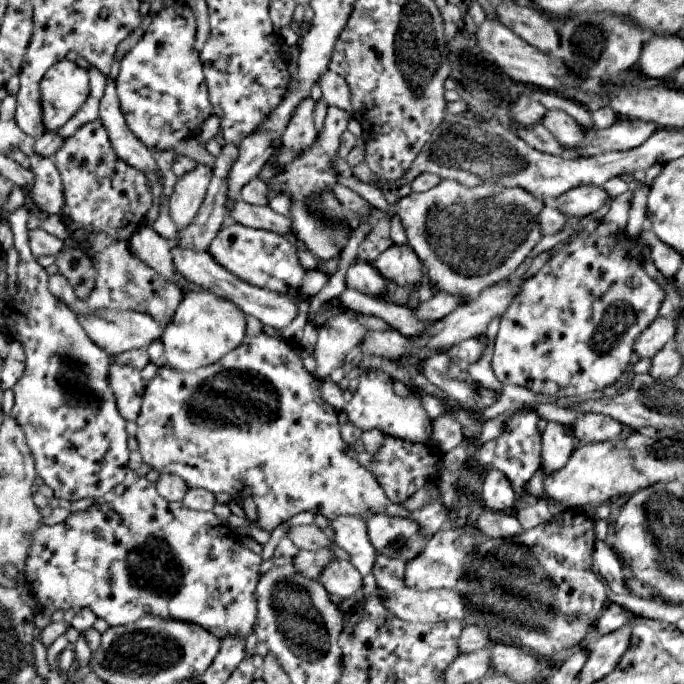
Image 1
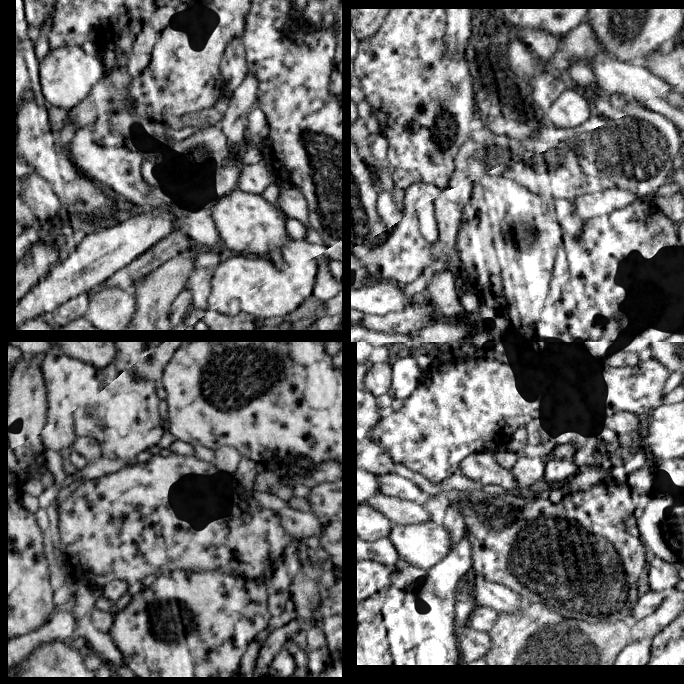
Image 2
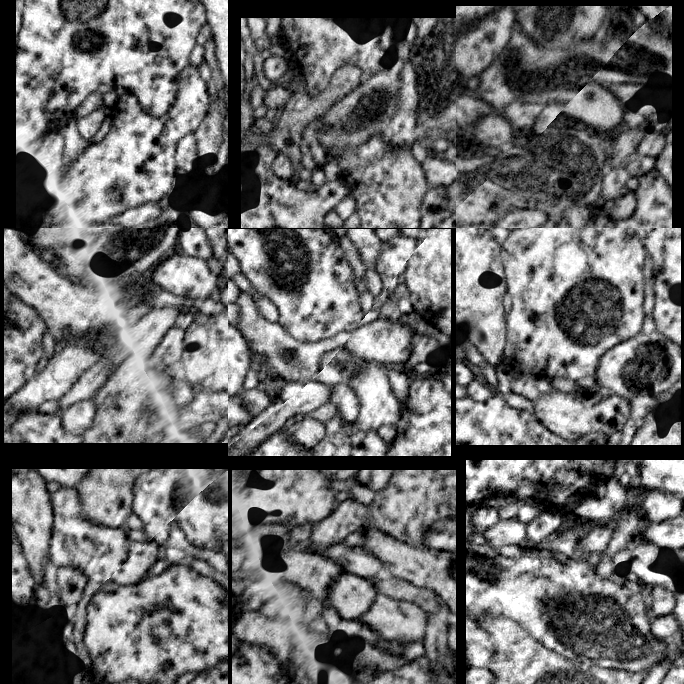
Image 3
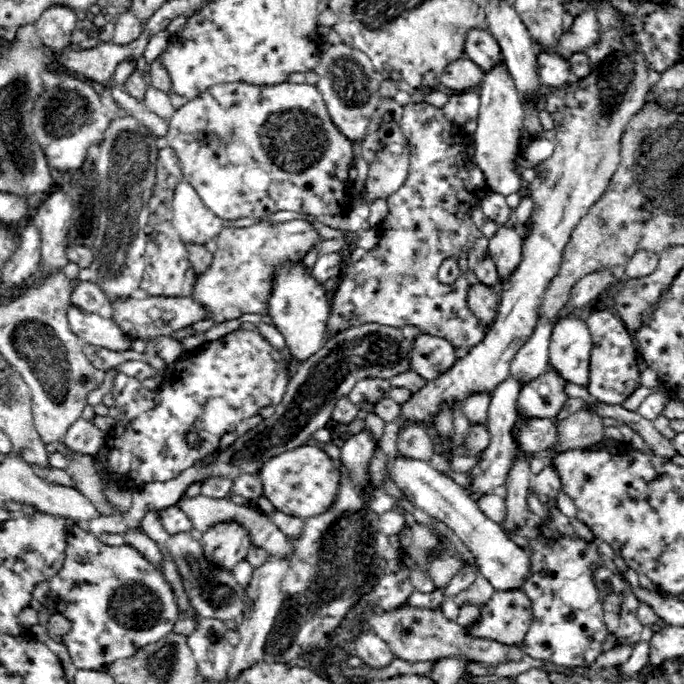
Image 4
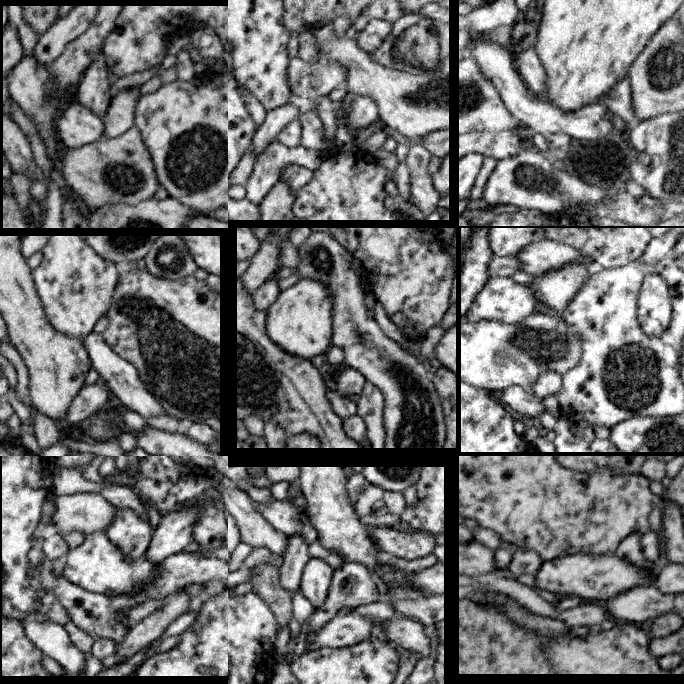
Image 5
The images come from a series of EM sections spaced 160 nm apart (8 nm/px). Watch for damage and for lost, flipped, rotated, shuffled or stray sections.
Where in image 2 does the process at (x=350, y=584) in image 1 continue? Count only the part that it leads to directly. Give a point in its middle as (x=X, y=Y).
(x=367, y=524)

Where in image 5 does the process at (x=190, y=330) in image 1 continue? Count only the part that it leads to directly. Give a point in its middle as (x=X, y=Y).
(x=299, y=322)

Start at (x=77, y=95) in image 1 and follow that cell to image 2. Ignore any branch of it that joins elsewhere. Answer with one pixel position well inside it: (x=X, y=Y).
(x=68, y=74)

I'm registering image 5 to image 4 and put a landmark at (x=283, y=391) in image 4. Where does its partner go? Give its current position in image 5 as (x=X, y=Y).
(x=389, y=322)

